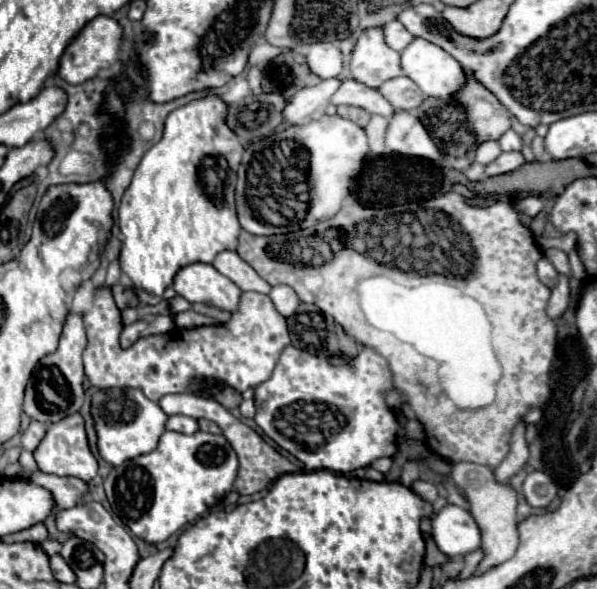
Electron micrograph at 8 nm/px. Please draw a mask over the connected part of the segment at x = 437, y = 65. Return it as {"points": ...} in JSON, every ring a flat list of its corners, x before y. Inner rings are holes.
{"points":[[414,38,402,52,402,76,408,76,418,84,418,88,432,98,450,100,462,86,466,86,466,72,458,60,450,58,440,46,426,42,424,38]]}

